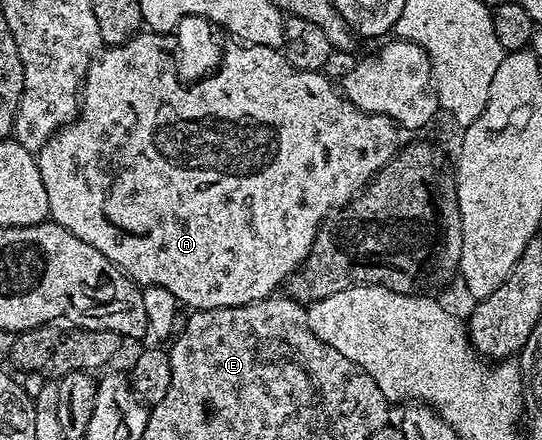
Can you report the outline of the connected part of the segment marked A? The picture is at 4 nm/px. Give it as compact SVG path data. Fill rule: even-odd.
M138 32L129 38L123 44L118 46L105 46L94 57L92 64L87 68L85 73L85 83L81 85L79 95L79 109L77 117L73 121L64 126L62 130L57 131L51 140L47 140L47 144L43 149L36 151L35 157L37 167L43 176L43 188L47 188L47 204L49 205L49 218L52 221L58 222L63 228L67 228L67 232L71 232L75 236L79 236L79 240L83 240L83 244L91 244L91 248L95 248L99 252L103 252L103 256L107 256L107 260L111 260L117 266L121 267L134 282L142 287L147 286L162 286L167 288L167 292L171 292L176 296L178 303L182 307L189 306L190 311L195 310L210 310L211 308L231 308L232 306L242 306L251 302L258 302L264 298L274 297L278 293L277 290L286 285L289 281L290 274L301 267L305 262L305 257L308 256L310 248L313 246L313 240L317 235L317 230L321 227L321 223L326 218L332 215L333 211L345 206L348 202L352 202L355 195L366 184L369 183L378 172L380 172L387 163L392 160L393 155L399 149L397 143L397 134L399 135L399 127L397 123L392 122L387 116L382 114L364 114L355 104L351 104L351 100L346 98L340 89L337 90L332 81L326 78L324 73L316 70L300 70L295 68L287 61L284 53L280 49L271 46L250 46L248 44L233 44L237 46L226 45L223 50L223 61L218 65L217 69L212 74L208 75L213 82L213 88L194 88L192 84L186 84L181 81L180 84L167 84L167 70L155 70L155 33Z

